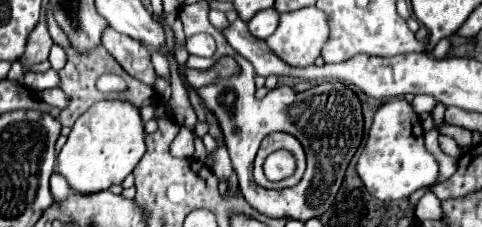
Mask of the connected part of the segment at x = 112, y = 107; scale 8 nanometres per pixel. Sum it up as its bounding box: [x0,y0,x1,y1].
[58,100,146,194]

